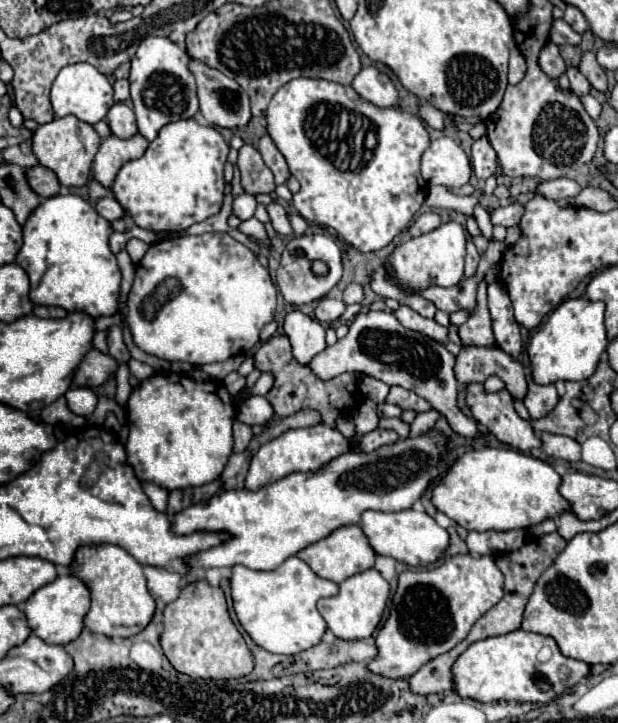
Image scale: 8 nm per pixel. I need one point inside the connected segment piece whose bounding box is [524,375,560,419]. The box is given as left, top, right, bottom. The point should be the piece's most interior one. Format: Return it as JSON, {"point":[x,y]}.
{"point":[540,400]}

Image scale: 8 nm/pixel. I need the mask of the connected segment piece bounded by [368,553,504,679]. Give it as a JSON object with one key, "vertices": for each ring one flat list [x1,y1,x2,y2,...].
{"vertices":[[452,555,434,569,402,571,390,615,376,635,378,655,368,663,368,671,386,679,410,677,430,659,458,645,502,595,504,575,492,555]]}

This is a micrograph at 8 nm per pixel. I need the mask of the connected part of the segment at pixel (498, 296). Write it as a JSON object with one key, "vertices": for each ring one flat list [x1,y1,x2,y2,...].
{"vertices":[[502,283,488,285,488,309,492,315,492,327,498,347,502,351,518,357,522,349,522,337,520,337,520,325,514,319,514,307,510,303,510,295,506,295,506,289]]}

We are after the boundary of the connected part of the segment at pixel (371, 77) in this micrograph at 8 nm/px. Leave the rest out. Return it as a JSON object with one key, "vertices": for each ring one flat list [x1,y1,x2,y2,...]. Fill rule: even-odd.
{"vertices":[[364,67,352,81,352,89,378,107,396,107,398,93,392,81,376,67]]}

